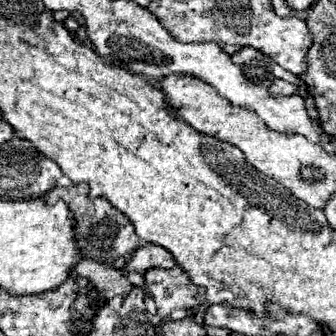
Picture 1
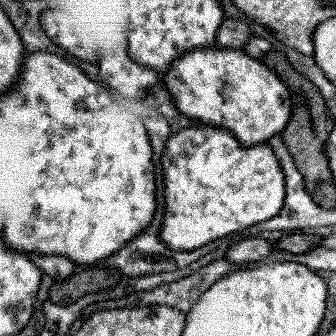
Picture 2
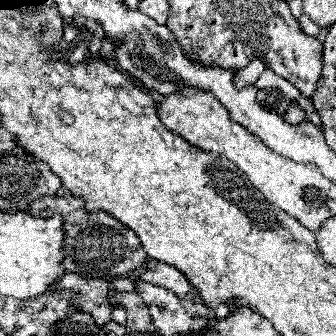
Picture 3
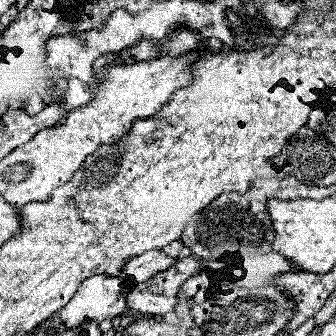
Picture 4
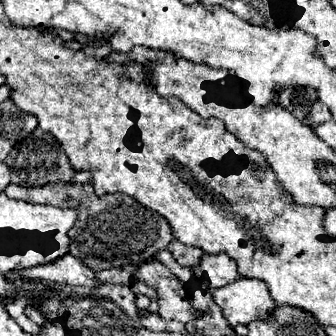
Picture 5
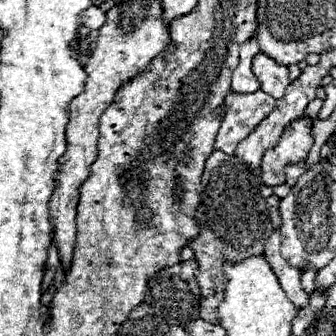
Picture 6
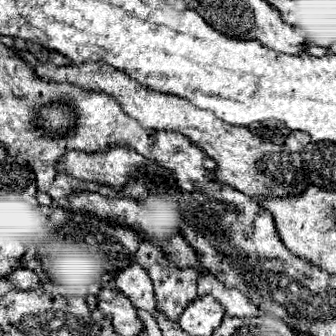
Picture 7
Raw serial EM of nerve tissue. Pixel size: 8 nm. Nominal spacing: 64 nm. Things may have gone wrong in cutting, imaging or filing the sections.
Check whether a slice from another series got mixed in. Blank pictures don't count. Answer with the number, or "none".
2

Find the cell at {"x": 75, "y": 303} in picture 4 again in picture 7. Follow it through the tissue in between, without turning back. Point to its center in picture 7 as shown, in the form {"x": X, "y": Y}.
{"x": 201, "y": 317}

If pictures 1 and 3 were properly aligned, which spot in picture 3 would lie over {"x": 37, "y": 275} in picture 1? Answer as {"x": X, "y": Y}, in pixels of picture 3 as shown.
{"x": 38, "y": 283}

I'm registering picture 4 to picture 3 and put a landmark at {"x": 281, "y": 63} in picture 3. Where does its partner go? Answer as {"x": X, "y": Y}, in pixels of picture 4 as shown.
{"x": 42, "y": 52}

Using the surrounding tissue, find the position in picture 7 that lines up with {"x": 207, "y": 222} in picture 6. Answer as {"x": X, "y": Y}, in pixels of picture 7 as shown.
{"x": 73, "y": 224}

